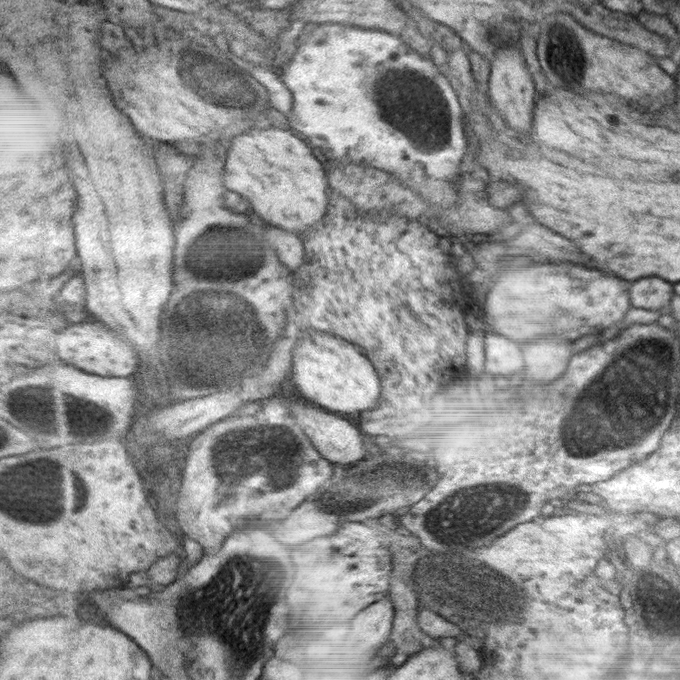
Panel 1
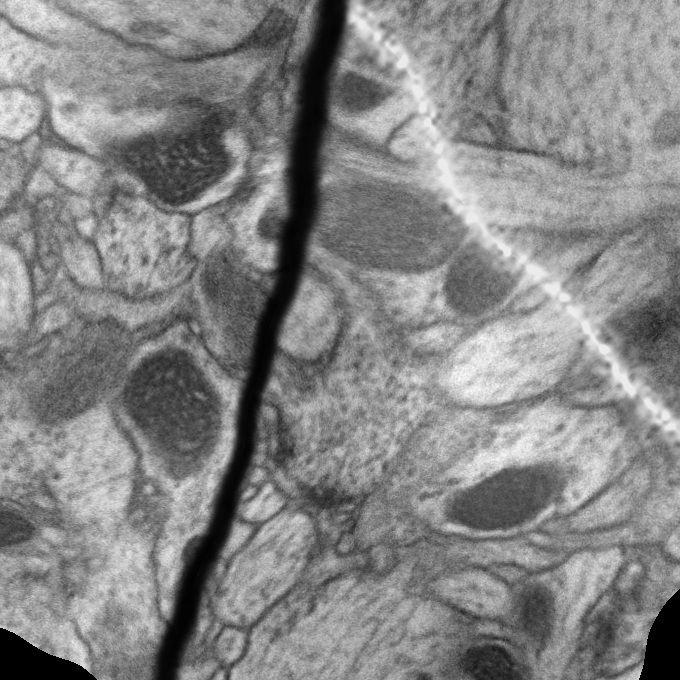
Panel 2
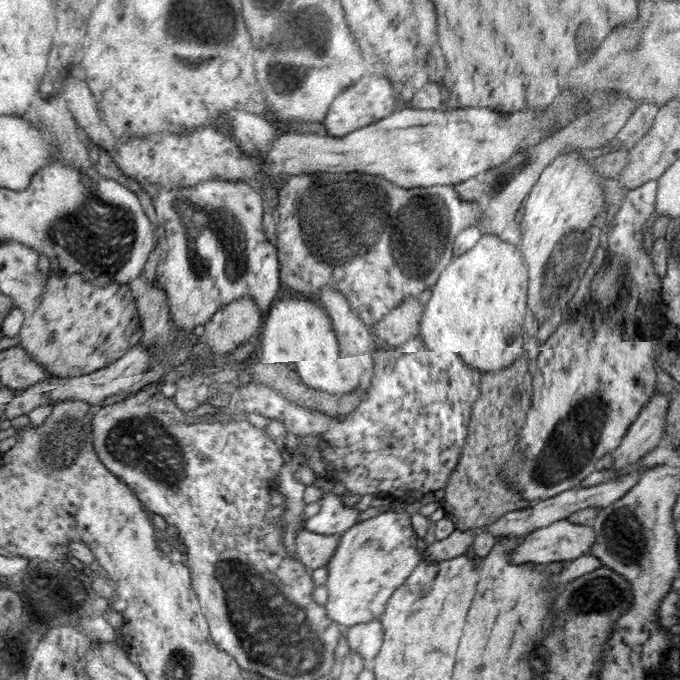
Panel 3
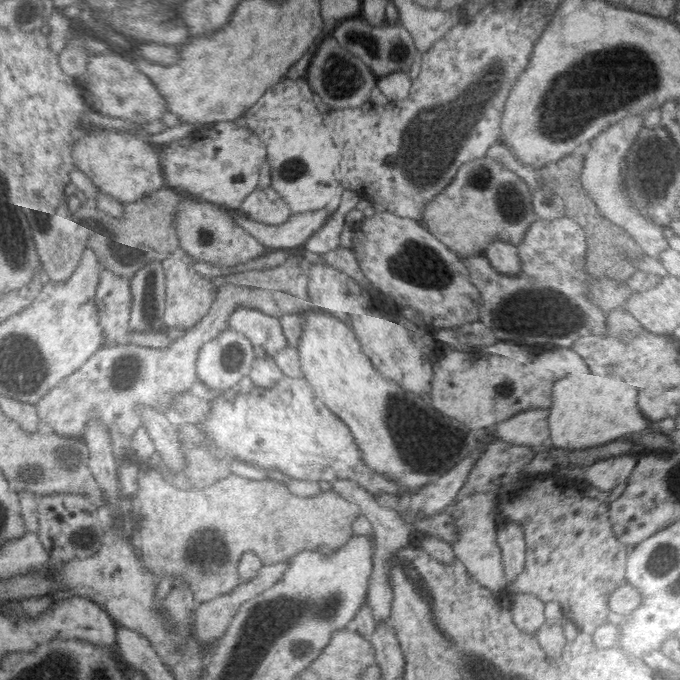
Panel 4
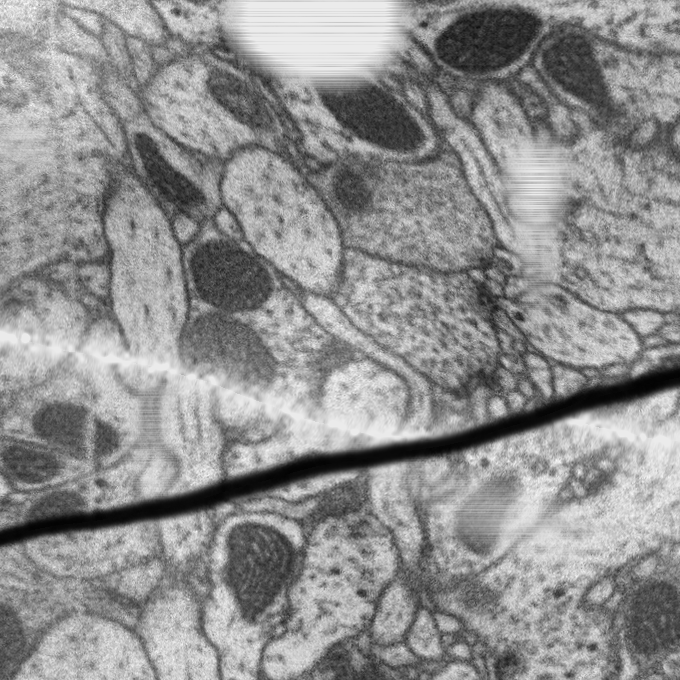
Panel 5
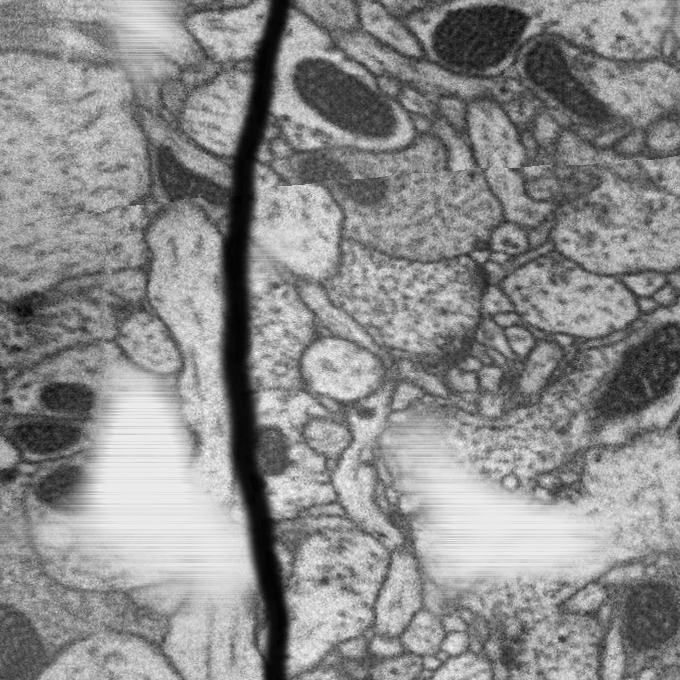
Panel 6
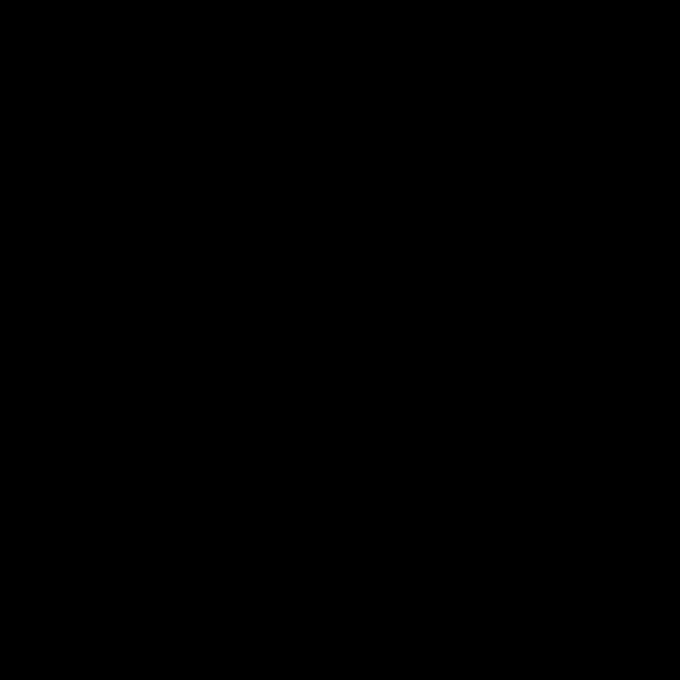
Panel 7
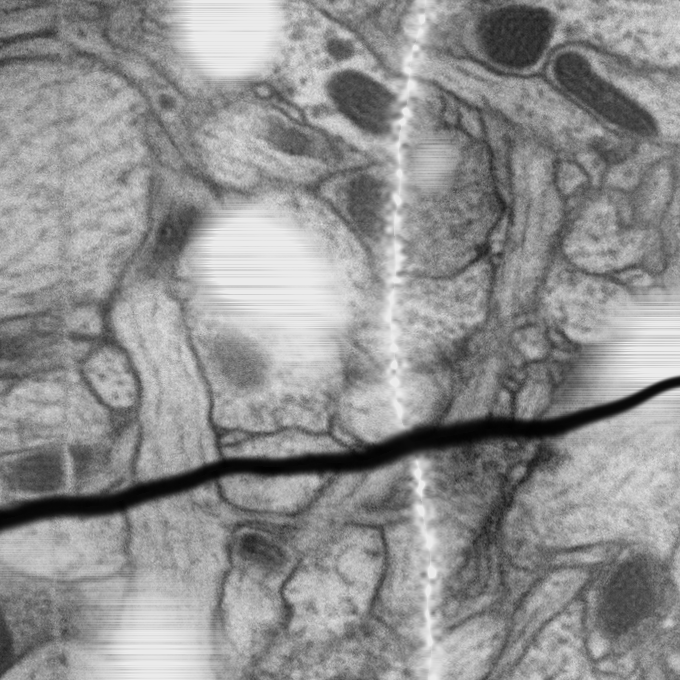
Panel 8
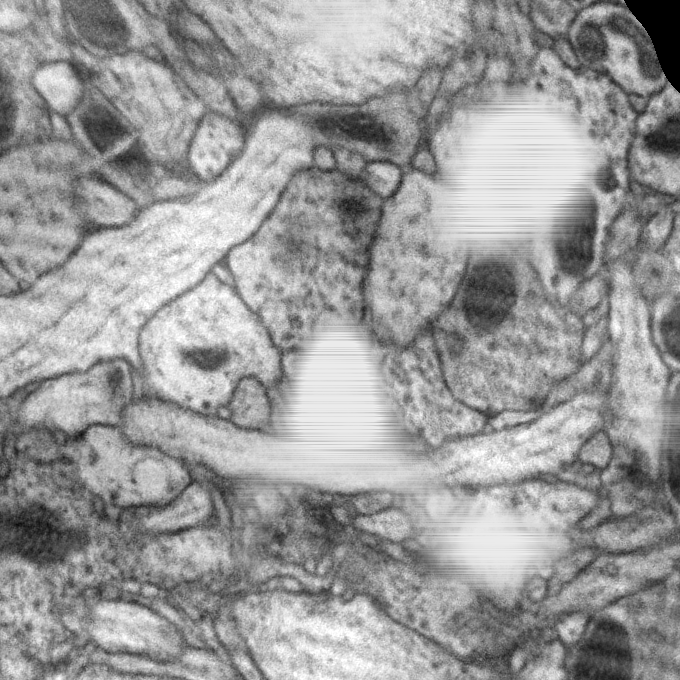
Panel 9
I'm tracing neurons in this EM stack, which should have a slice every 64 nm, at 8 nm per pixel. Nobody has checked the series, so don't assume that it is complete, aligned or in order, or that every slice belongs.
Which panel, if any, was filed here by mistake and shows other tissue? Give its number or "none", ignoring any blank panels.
4

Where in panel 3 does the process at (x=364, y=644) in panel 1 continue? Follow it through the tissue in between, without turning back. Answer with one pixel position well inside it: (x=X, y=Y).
(x=16, y=373)

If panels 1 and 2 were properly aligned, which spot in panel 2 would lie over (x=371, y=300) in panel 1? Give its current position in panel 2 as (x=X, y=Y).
(x=356, y=405)

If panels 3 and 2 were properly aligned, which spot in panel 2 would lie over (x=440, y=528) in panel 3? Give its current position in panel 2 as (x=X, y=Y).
(x=343, y=541)

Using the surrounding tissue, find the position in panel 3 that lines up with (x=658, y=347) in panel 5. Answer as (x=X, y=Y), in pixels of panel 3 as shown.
(x=338, y=643)

